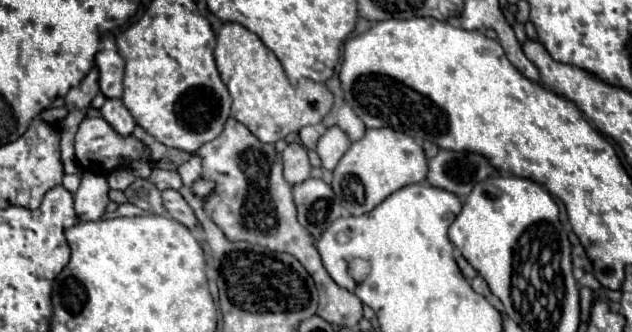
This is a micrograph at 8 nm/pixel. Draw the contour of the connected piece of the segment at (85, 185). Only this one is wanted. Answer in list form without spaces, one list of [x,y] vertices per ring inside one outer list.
[[[83,174],[81,186],[75,192],[75,212],[81,220],[99,220],[109,204],[109,184],[103,176]]]

